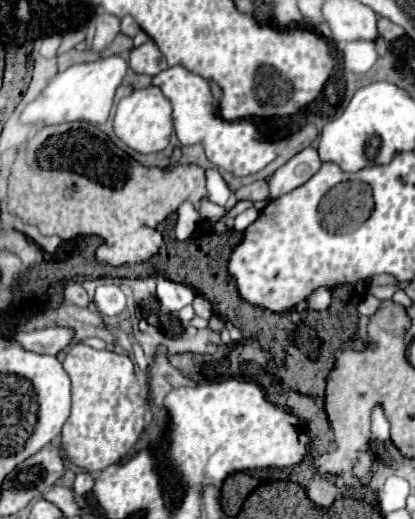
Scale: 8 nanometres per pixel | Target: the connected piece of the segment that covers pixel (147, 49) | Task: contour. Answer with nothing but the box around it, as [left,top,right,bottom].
[130,41,168,77]

